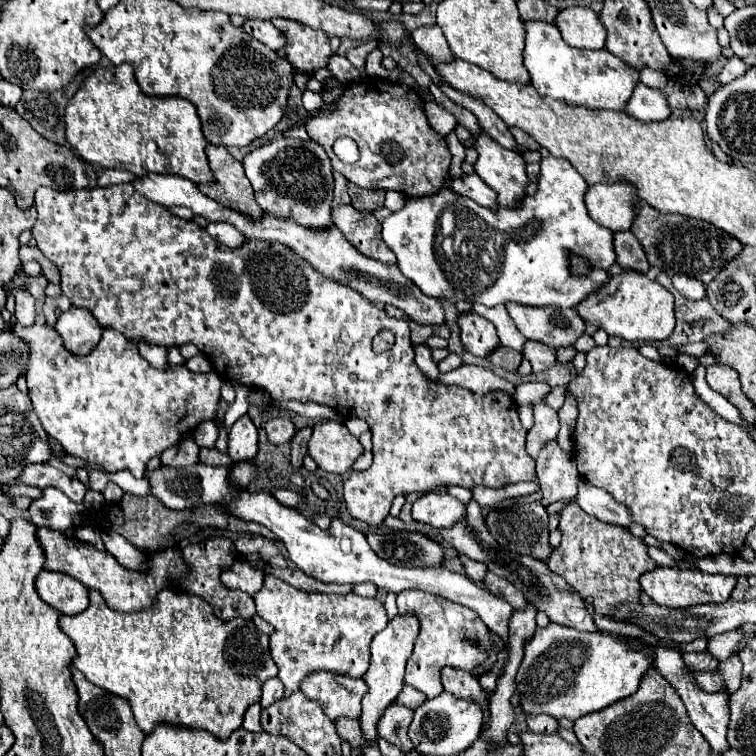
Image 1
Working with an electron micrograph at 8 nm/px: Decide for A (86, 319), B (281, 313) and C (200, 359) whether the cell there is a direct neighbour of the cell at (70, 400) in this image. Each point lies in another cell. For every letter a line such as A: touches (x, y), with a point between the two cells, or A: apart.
A: touches (70, 351)
B: touches (121, 333)
C: touches (196, 372)

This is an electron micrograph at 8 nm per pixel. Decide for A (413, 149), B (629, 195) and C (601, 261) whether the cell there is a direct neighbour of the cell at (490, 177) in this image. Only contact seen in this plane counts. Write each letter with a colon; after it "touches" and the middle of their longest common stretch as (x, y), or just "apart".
A: apart
B: apart
C: touches (512, 207)

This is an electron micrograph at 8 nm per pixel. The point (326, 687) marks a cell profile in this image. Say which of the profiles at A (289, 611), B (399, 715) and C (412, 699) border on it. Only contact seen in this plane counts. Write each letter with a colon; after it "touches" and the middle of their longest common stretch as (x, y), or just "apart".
A: touches (329, 671)
B: apart
C: apart

